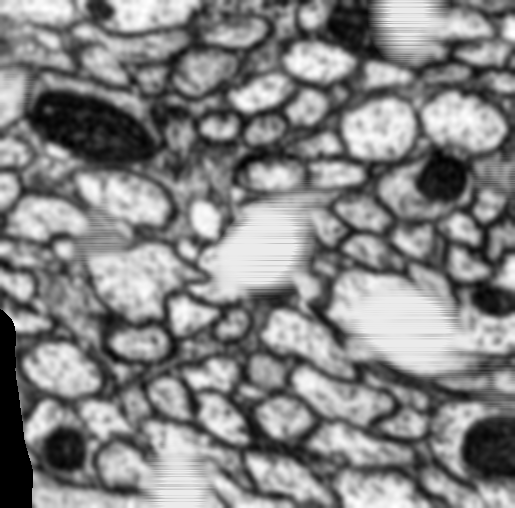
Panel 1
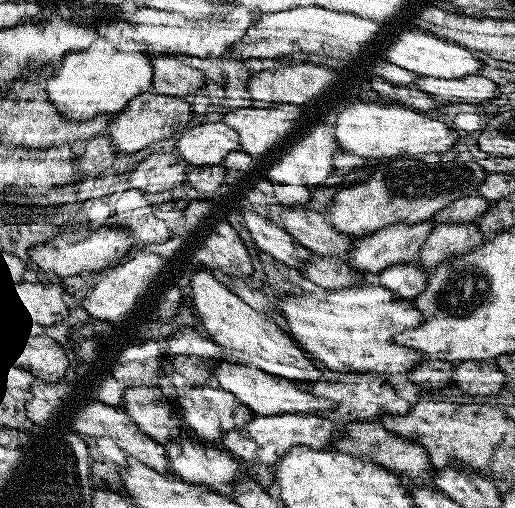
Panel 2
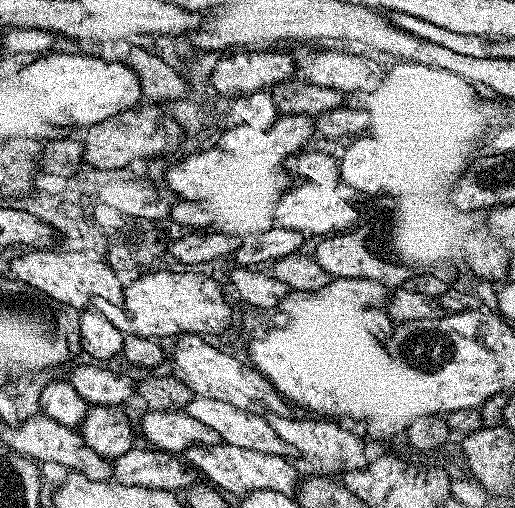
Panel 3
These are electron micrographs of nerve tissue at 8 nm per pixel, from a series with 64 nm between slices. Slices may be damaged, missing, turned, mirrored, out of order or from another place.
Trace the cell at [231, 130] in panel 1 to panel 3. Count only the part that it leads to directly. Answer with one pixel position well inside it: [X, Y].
[140, 199]

